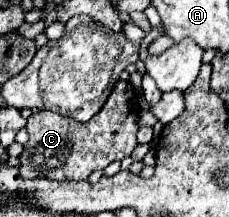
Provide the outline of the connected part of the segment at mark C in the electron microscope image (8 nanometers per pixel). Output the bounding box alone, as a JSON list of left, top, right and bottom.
[19,80,139,180]

